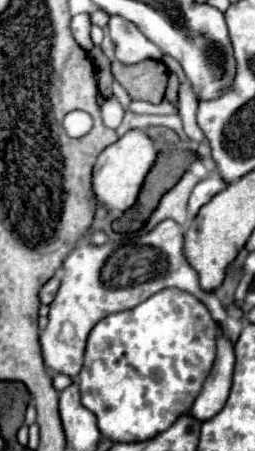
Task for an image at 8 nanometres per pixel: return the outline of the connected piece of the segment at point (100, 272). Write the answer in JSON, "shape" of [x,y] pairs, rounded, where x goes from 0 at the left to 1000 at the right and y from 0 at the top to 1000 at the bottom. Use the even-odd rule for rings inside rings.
{"shape":[[[655,486],[624,494],[592,517],[553,525],[427,534],[412,543],[302,543],[247,579],[239,636],[208,672],[192,676],[192,716],[161,738],[176,809],[200,823],[255,827],[294,840],[325,809],[325,783],[357,729],[404,703],[522,685],[576,659],[639,641],[702,641],[765,654],[812,681],[827,681],[843,712],[882,721],[898,698],[867,698],[875,676],[851,676],[859,663],[843,654],[796,650],[780,641],[780,614],[765,614],[765,596],[749,596],[749,588],[733,588],[733,574],[718,570],[718,521],[725,508],[702,494]]]}

